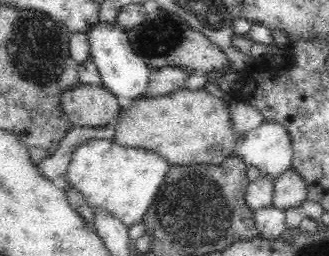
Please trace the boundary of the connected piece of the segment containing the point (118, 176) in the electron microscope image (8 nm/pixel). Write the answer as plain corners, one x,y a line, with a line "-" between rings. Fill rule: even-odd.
91,139
73,152
64,178
67,188
79,192
92,209
103,209
115,215
127,228
142,222
147,209
170,168
165,157
143,147
123,147
113,139

